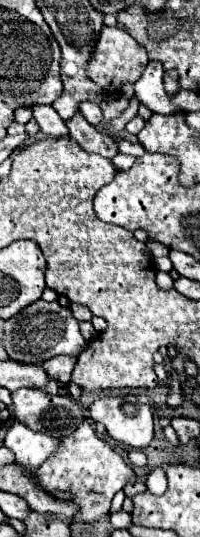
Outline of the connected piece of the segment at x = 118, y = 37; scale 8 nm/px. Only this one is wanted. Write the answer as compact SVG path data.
M103 26L101 36L97 40L91 64L87 68L89 78L93 78L103 90L107 92L117 92L121 88L123 82L137 82L139 76L143 74L145 66L147 66L147 52L143 50L143 46L121 26Z

